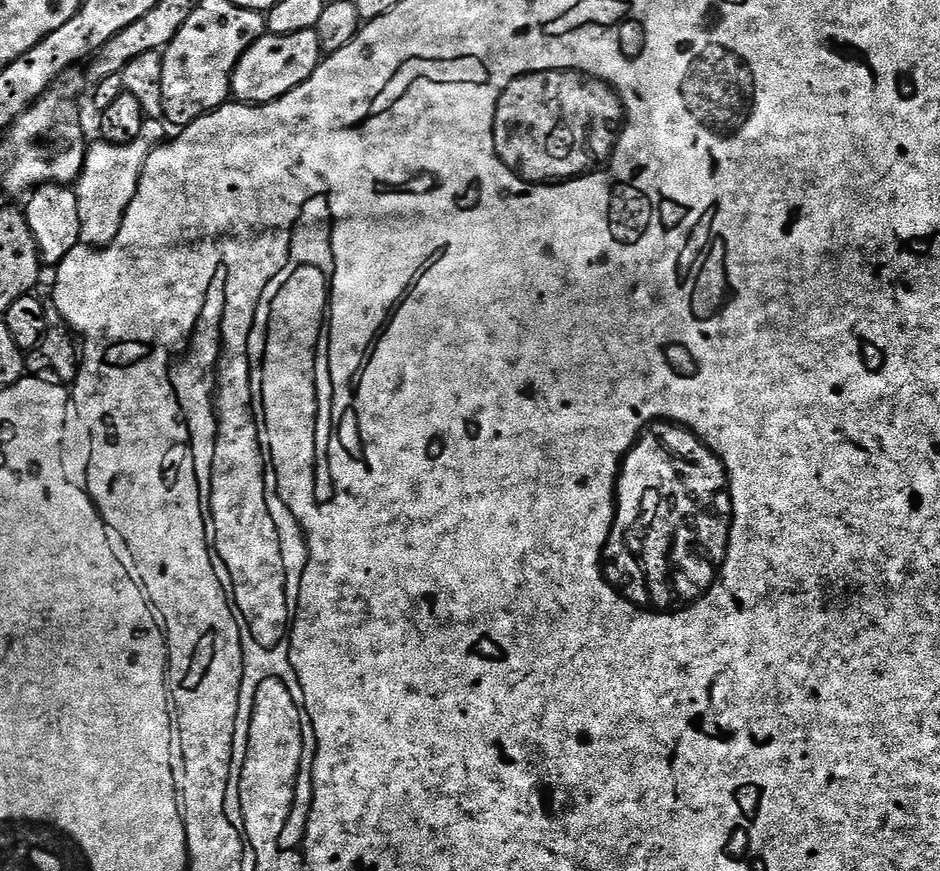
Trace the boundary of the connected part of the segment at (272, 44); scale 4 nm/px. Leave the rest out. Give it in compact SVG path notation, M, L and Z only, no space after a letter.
M314 28L298 30L298 34L265 34L242 54L232 75L232 96L241 104L265 104L290 94L294 86L302 86L320 65L322 53Z

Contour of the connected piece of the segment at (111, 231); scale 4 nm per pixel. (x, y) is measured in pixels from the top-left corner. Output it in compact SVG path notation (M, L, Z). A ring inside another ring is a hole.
M145 119L142 134L134 142L125 144L89 143L84 154L84 168L74 185L78 198L80 243L93 248L105 248L112 242L122 226L122 218L138 190L142 166L146 158L165 139L163 119Z

